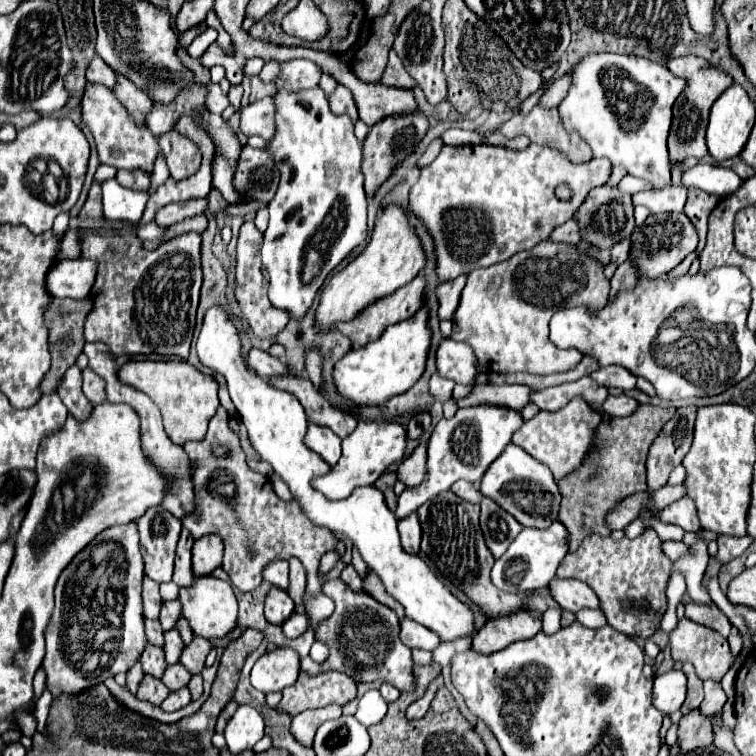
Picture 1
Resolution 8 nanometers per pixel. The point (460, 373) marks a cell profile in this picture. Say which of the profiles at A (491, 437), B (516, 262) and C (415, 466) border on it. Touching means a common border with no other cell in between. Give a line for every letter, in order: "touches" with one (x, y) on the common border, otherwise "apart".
A: apart
B: touches (471, 349)
C: apart

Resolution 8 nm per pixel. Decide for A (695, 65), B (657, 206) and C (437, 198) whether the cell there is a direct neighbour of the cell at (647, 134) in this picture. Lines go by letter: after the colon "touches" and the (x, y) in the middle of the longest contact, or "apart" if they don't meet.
A: touches (672, 109)
B: touches (662, 187)
C: touches (604, 157)

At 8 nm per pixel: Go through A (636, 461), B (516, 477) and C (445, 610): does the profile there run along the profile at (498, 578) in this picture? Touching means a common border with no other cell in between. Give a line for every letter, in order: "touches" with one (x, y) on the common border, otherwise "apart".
A: touches (568, 532)
B: touches (541, 527)
C: apart

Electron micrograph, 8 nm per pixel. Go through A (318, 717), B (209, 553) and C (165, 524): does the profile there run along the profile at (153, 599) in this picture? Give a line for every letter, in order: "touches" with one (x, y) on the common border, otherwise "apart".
A: apart
B: apart
C: touches (152, 578)

